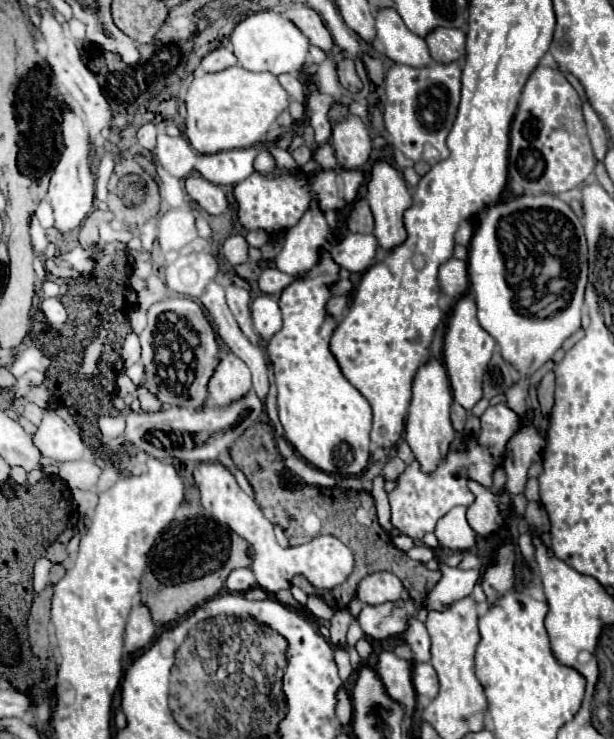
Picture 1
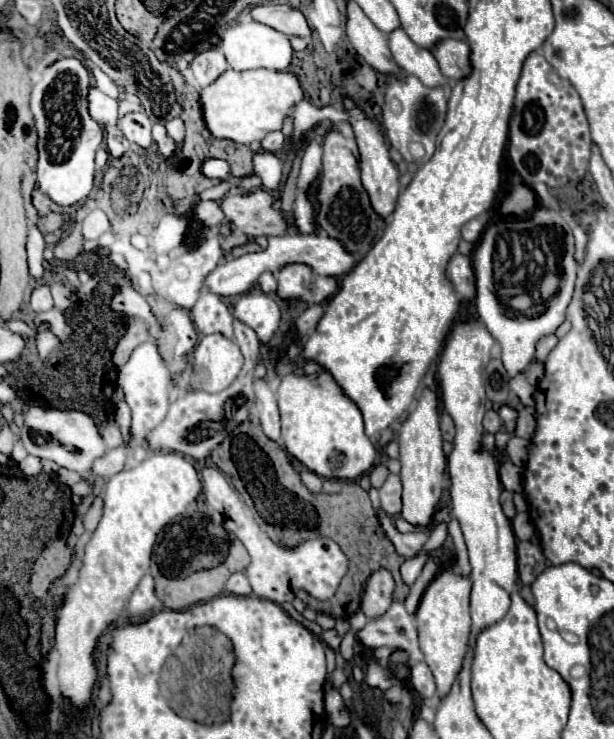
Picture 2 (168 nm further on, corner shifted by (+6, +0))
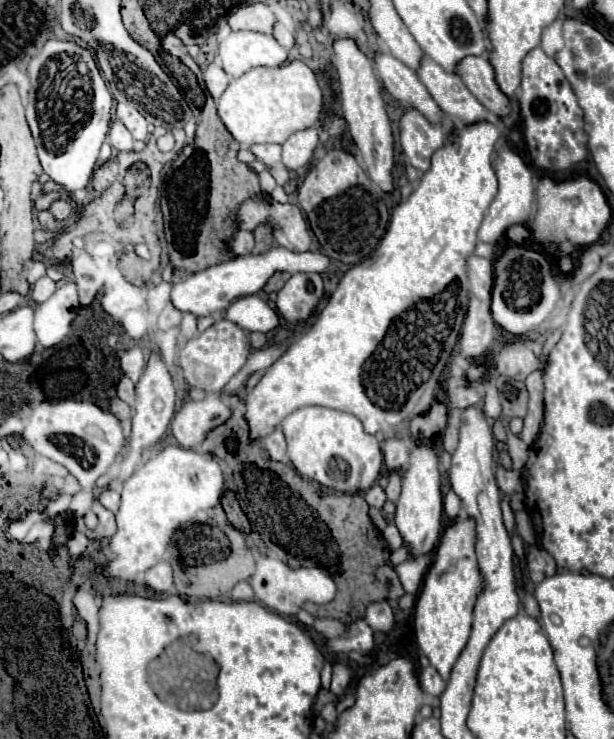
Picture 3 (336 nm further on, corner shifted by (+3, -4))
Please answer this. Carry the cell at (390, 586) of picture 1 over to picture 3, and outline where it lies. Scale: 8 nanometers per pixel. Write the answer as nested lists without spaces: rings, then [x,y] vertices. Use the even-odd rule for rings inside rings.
[[[382,600],[382,602],[372,602],[372,604],[366,608],[364,620],[368,622],[370,628],[388,632],[388,630],[394,626],[394,612],[392,612],[390,604],[384,602],[384,600]]]

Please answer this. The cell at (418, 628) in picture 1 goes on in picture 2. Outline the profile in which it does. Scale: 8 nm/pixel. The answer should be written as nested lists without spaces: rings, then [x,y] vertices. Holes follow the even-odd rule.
[[[393,601],[383,616],[369,620],[365,628],[357,634],[357,640],[365,648],[389,646],[393,650],[405,650],[411,662],[423,660],[423,654],[419,650],[419,634],[415,628],[415,618],[398,601]]]

